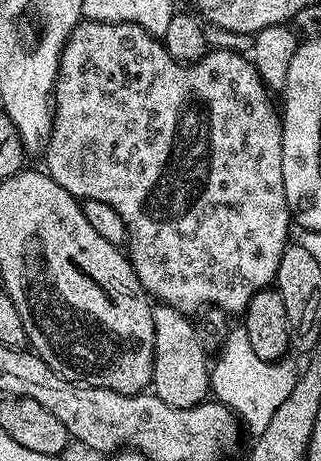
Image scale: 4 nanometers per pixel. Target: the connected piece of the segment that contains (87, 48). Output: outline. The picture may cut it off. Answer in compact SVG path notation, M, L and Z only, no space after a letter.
M82 19L71 33L59 62L57 85L53 87L53 132L43 153L44 171L49 173L63 190L85 200L107 202L125 223L127 255L133 265L141 287L154 301L171 306L186 314L197 314L209 305L217 305L228 314L244 313L259 290L270 287L277 279L279 258L291 243L291 213L287 194L283 190L283 138L281 137L281 112L273 105L259 74L253 70L248 55L229 48L214 47L212 51L193 63L181 63L169 56L158 37L137 24L108 24L105 21Z

